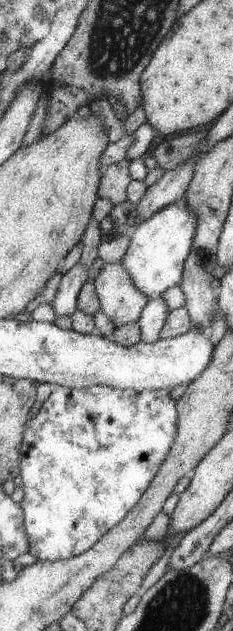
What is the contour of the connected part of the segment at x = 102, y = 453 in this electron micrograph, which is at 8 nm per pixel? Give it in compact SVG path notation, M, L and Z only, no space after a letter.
M95 385L86 389L72 389L55 386L54 391L44 400L40 410L33 417L27 419L24 428L23 440L20 446L20 476L23 482L24 497L20 502L24 512L24 528L28 534L28 552L39 561L60 561L79 556L104 532L113 528L123 517L139 502L149 483L159 472L161 464L167 458L167 453L176 439L178 412L176 400L169 395L169 389L155 389L136 391L131 389L118 389L107 385Z

